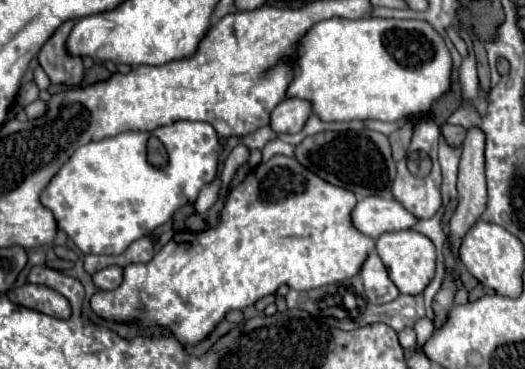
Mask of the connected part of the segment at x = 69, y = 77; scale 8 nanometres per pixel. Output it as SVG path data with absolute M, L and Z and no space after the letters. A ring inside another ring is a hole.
M74 21L62 23L56 33L46 41L42 47L38 61L52 83L64 83L64 85L78 85L84 75L82 59L76 55L70 55L66 49L66 39L74 27Z

